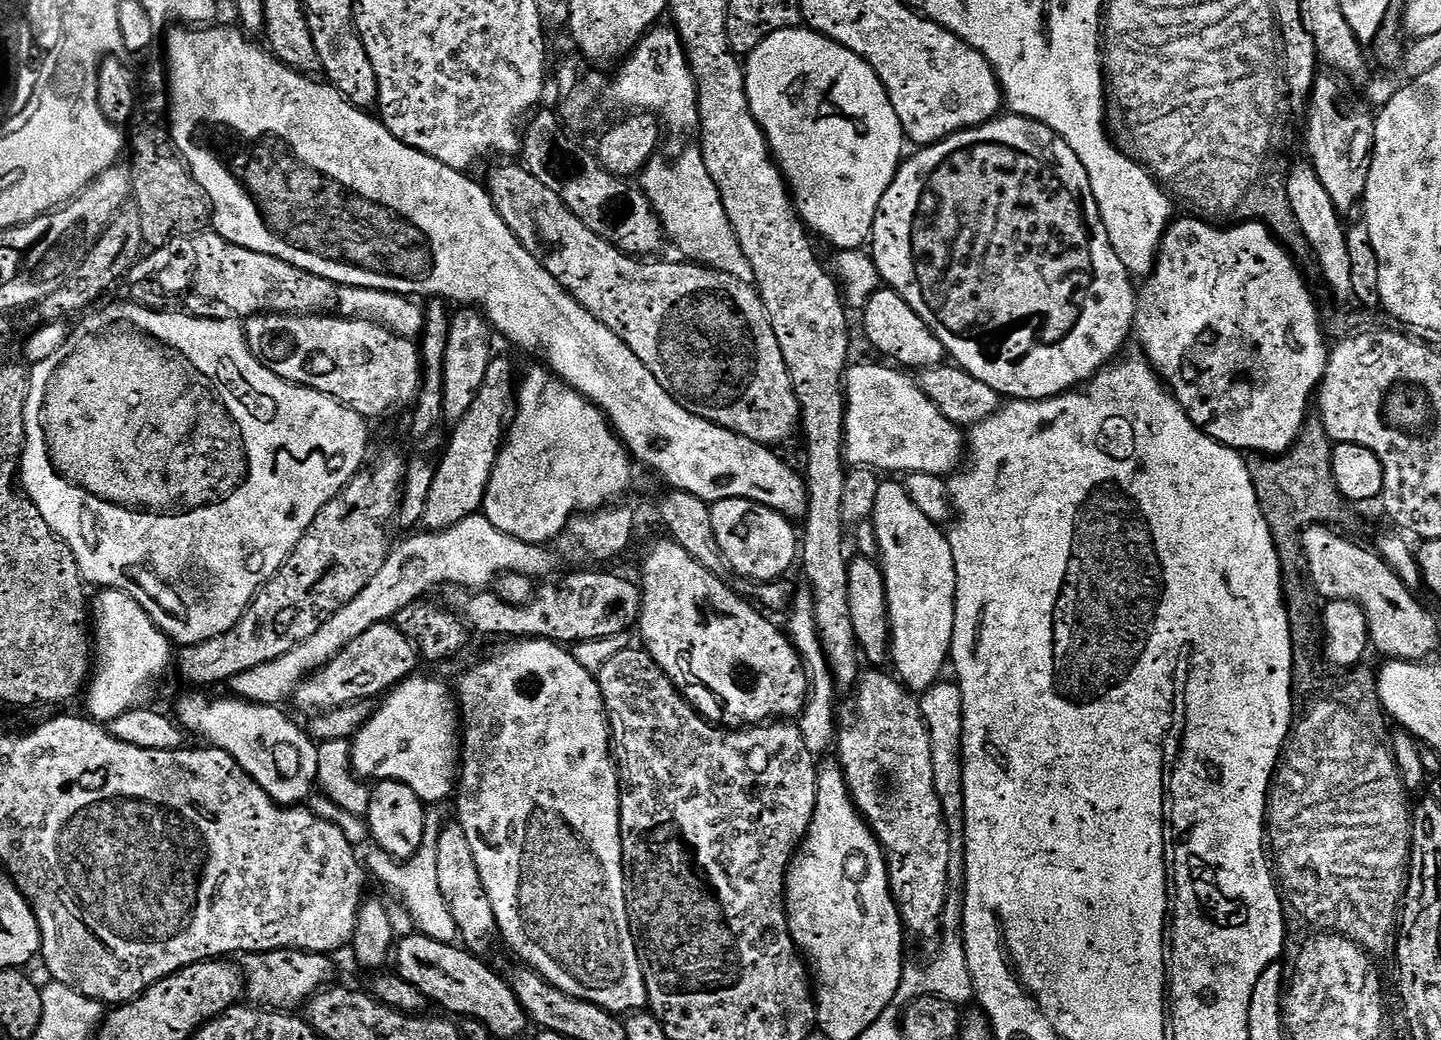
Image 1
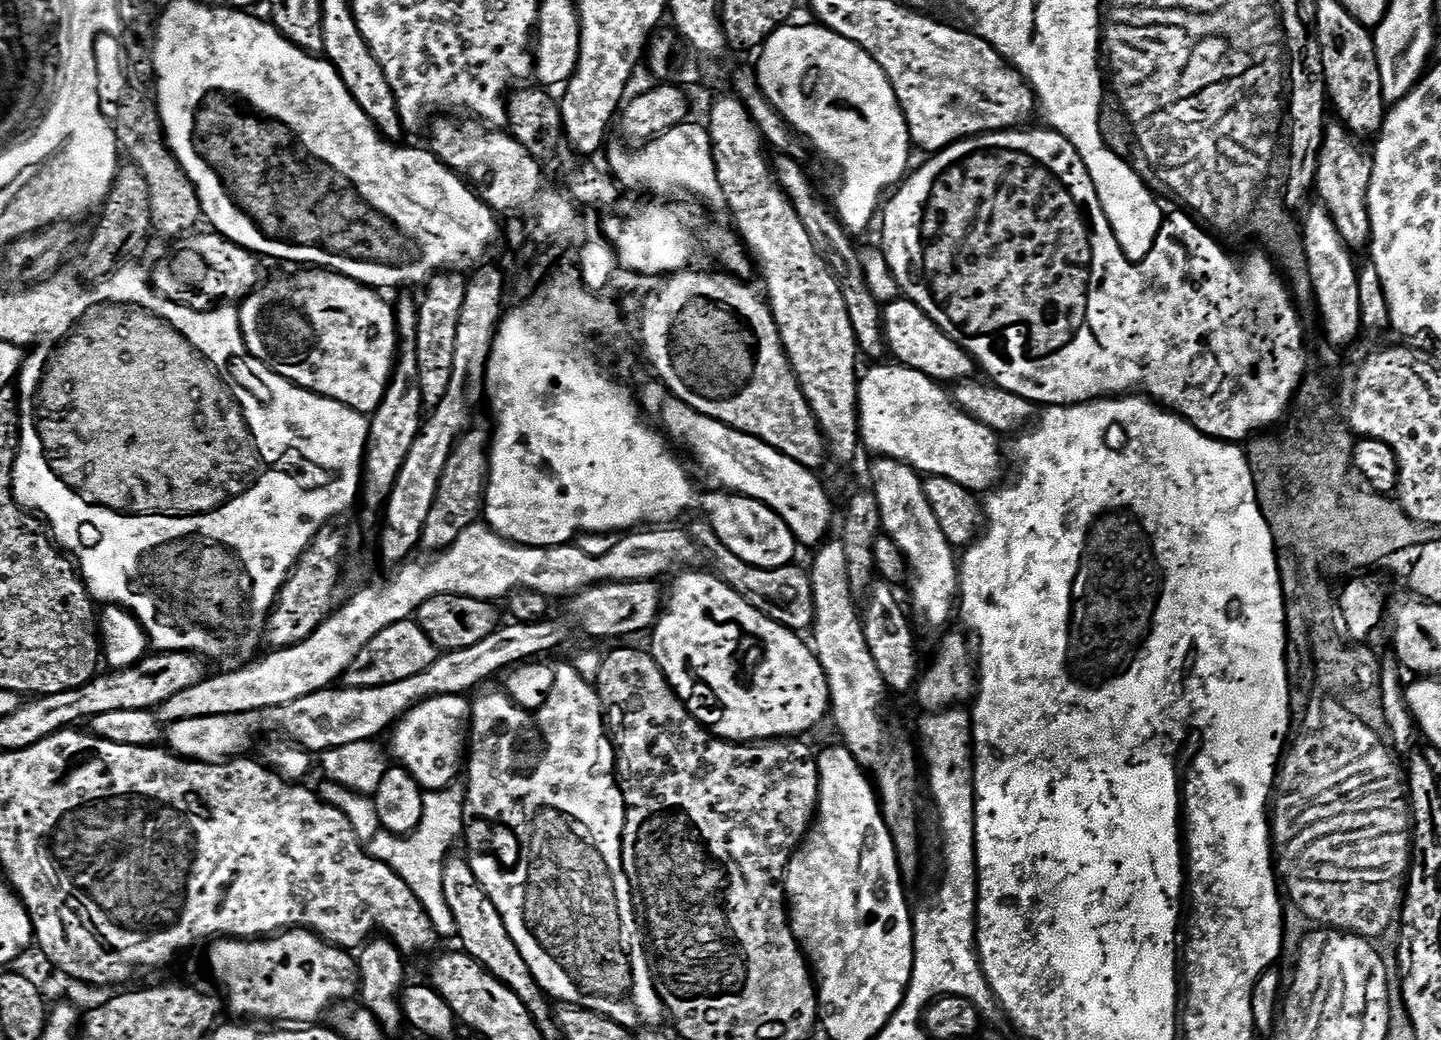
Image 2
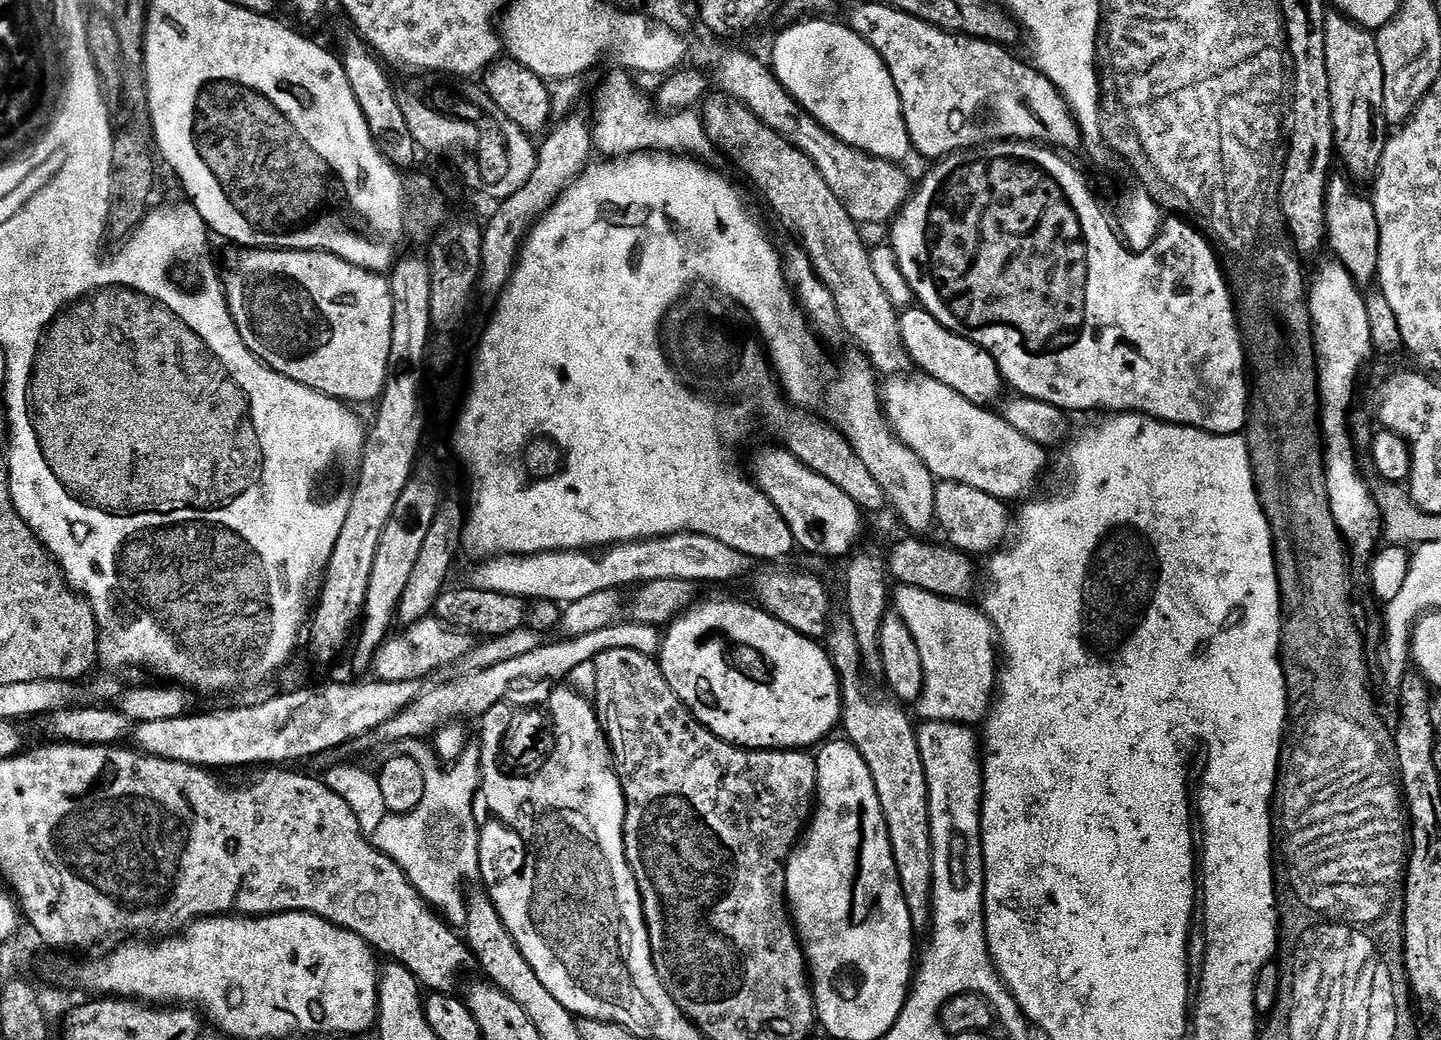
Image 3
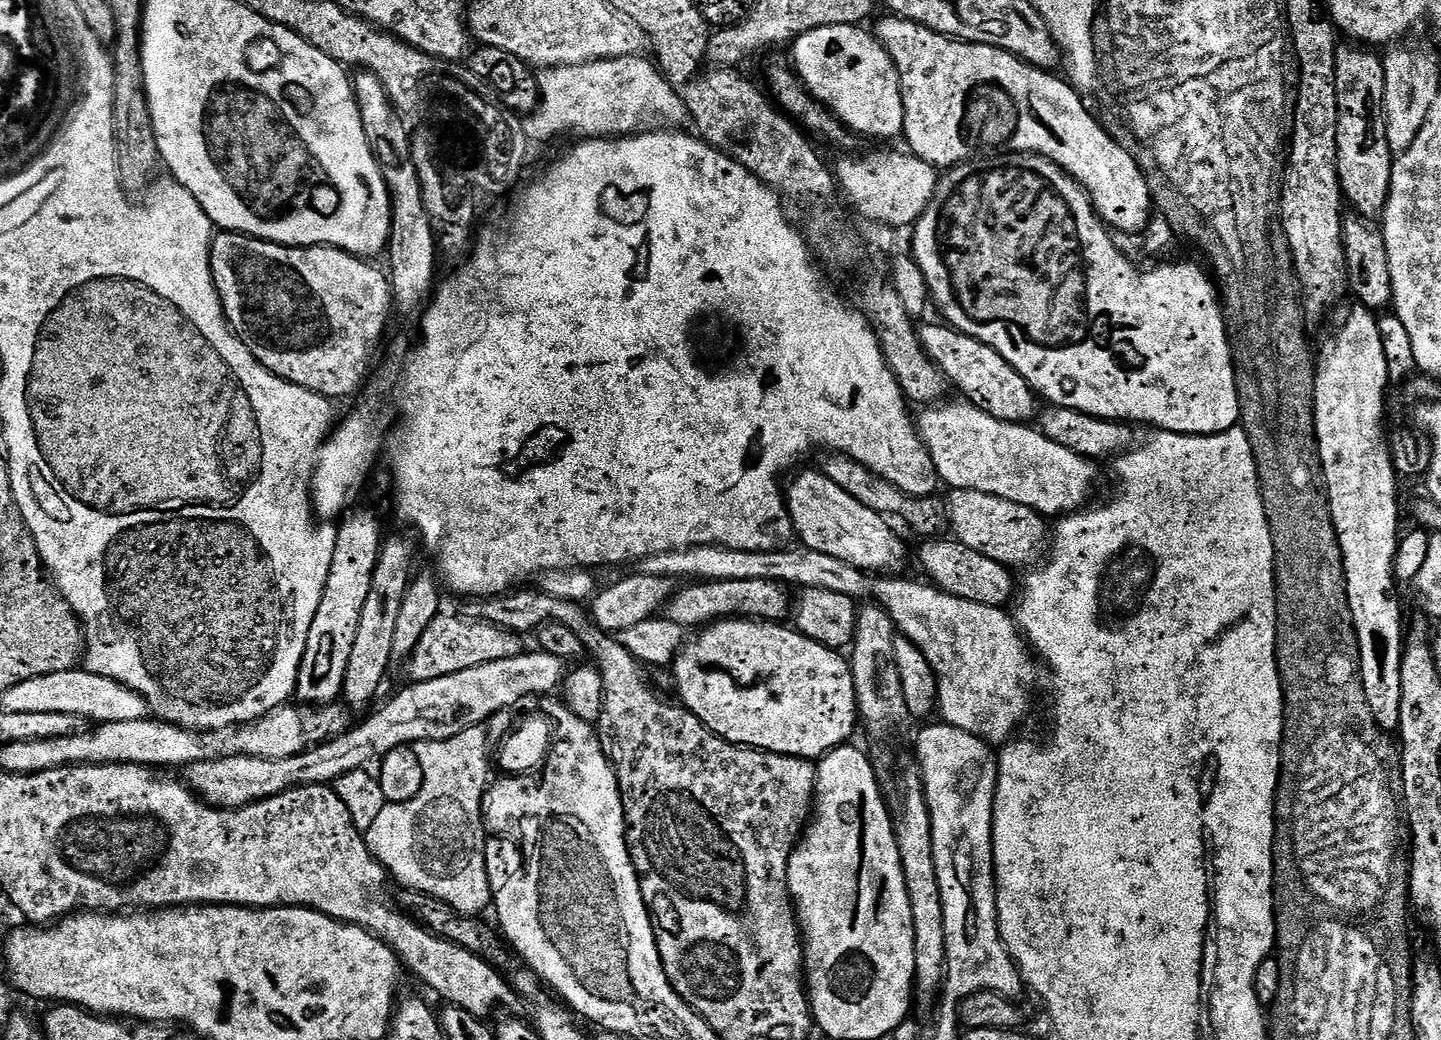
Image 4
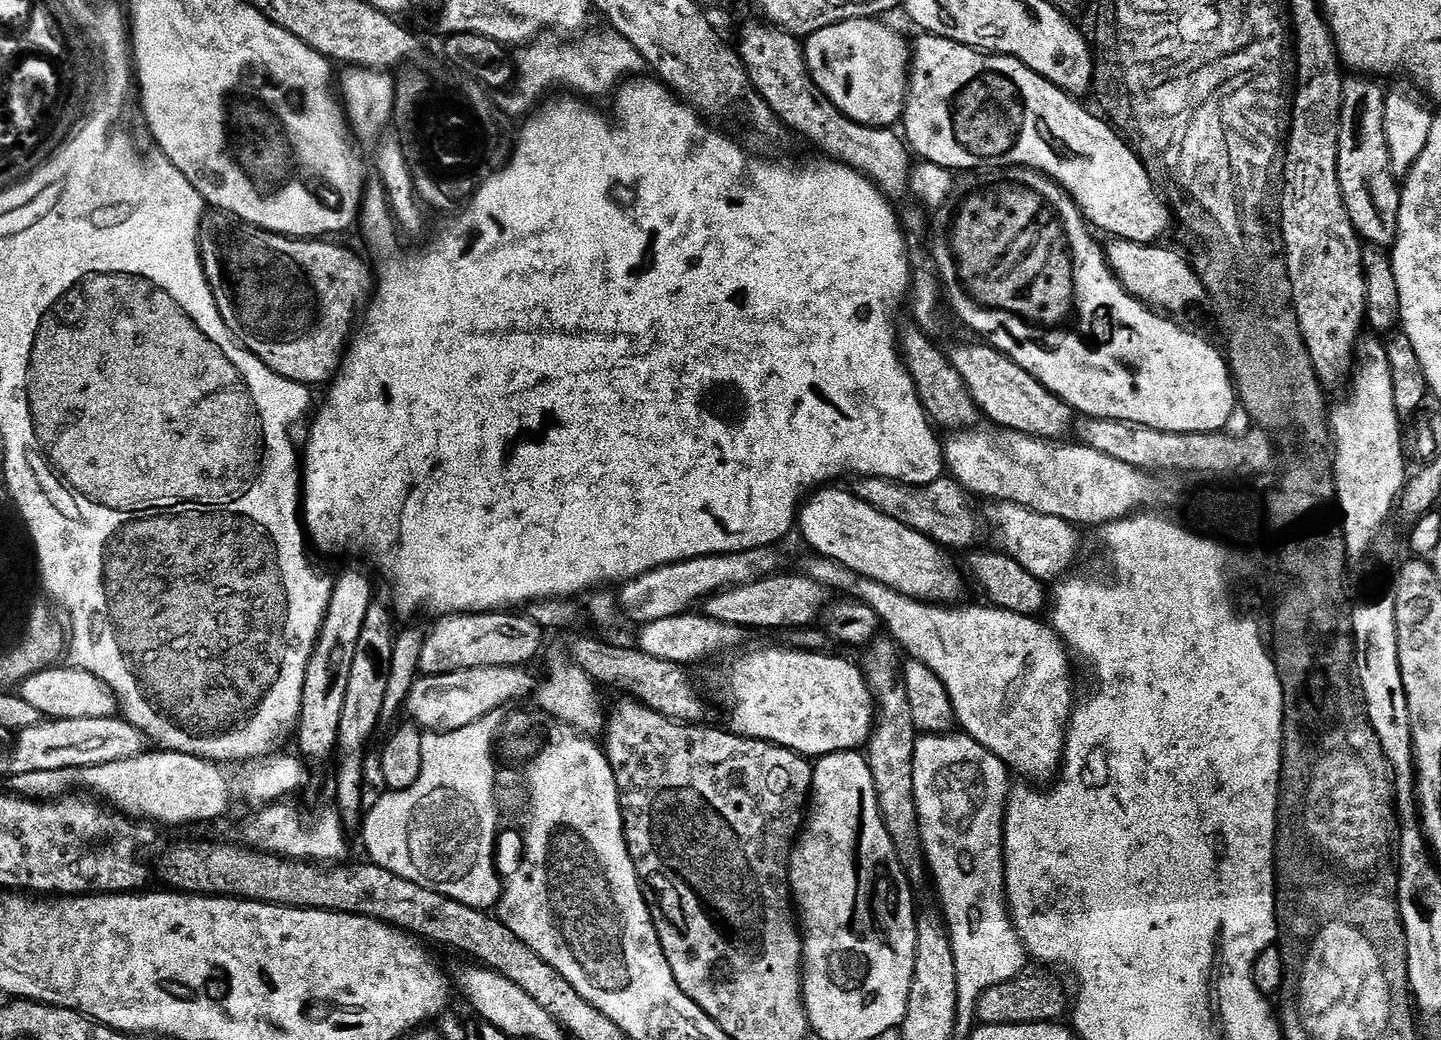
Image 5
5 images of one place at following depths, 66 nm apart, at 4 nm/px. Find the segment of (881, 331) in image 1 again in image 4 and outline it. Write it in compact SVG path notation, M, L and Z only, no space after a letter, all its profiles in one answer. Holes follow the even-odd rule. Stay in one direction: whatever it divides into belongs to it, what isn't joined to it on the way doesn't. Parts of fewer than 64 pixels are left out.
M939 323L919 329L920 345L928 357L944 371L949 385L953 389L957 388L967 403L994 418L1011 424L1035 421L1038 416L1038 397L1026 378L1022 378L1022 374L1018 374L1018 370L1014 370L1014 366L1010 366L1010 362L1006 362L998 350L986 346L986 342L978 342L978 338L970 338L947 323Z

